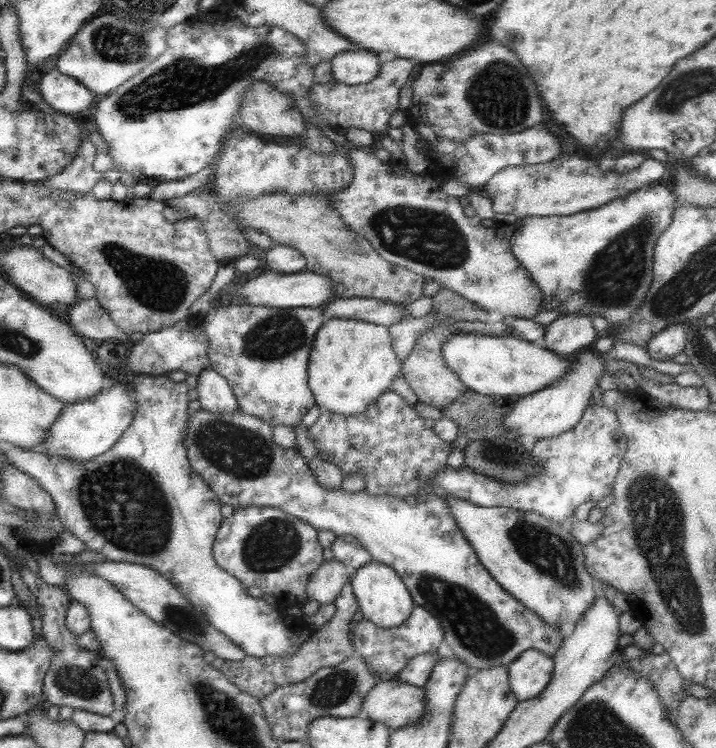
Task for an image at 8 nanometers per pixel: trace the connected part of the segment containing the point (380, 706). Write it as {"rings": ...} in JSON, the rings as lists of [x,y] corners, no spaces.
{"rings":[[[397,678],[378,682],[362,699],[362,716],[385,724],[390,730],[424,720],[426,696],[423,687],[404,684]]]}

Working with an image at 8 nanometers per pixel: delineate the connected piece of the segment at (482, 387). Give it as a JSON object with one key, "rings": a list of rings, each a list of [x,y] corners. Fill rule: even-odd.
{"rings":[[[459,333],[442,345],[442,358],[468,389],[479,395],[524,396],[558,381],[570,369],[570,362],[556,352],[534,346],[520,337]]]}

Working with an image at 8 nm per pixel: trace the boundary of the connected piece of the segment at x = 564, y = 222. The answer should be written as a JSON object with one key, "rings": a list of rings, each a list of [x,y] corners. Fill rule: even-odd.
{"rings":[[[655,185],[654,187],[642,187],[630,194],[616,198],[609,203],[603,204],[600,208],[592,210],[577,212],[568,216],[531,216],[524,219],[520,219],[518,228],[514,230],[512,236],[507,237],[508,242],[512,248],[512,254],[516,257],[516,260],[522,264],[522,268],[528,272],[528,276],[532,278],[535,288],[542,295],[542,302],[544,302],[544,310],[556,310],[560,314],[566,314],[566,312],[580,313],[584,316],[602,316],[606,318],[610,325],[610,330],[615,330],[620,324],[624,324],[626,320],[630,320],[634,316],[634,312],[642,306],[642,300],[650,289],[650,284],[653,278],[653,252],[656,246],[658,236],[662,235],[662,232],[668,228],[670,221],[672,221],[672,213],[674,213],[674,204],[676,200],[672,196],[672,191],[663,185]]]}

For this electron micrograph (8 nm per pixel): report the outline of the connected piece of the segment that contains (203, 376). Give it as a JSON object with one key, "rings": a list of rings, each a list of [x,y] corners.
{"rings":[[[208,367],[198,374],[198,402],[202,410],[218,415],[232,414],[238,409],[238,402],[230,384],[214,369]]]}

